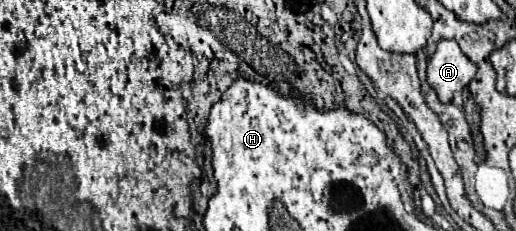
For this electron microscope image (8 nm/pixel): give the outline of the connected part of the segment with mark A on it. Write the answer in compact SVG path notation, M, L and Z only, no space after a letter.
M440 41L436 47L436 53L430 57L428 61L428 69L426 69L426 79L428 85L436 91L440 103L450 103L454 93L460 93L476 75L476 65L460 51L456 41Z

